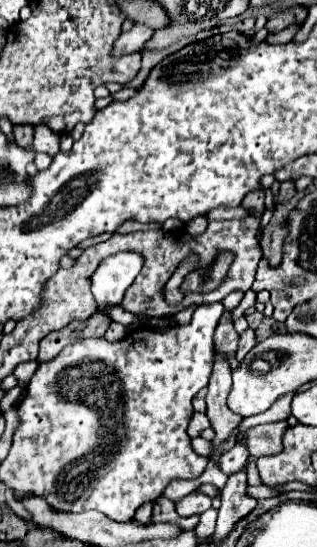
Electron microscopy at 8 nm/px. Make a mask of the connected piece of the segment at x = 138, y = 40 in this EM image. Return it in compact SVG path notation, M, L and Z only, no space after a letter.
M132 26L132 30L128 30L128 32L118 36L118 40L114 42L112 54L122 56L122 54L138 52L146 44L146 40L150 40L152 34L154 34L154 30L148 28L148 26Z

